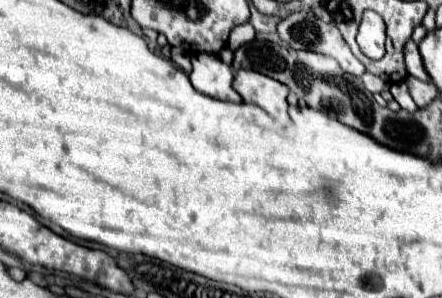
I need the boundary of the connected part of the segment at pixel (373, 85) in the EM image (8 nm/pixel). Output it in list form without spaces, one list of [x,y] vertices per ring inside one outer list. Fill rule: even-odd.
[[[368,72],[362,76],[362,82],[364,82],[366,90],[370,90],[372,94],[380,94],[388,88],[388,84],[380,76],[374,76],[374,74],[368,74]]]

